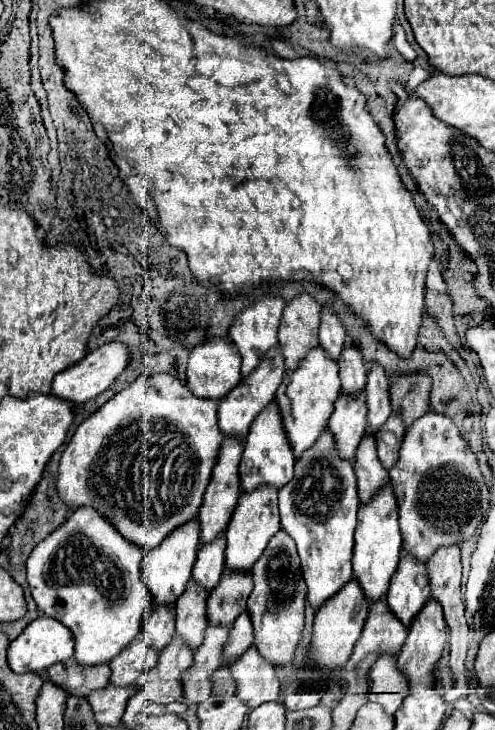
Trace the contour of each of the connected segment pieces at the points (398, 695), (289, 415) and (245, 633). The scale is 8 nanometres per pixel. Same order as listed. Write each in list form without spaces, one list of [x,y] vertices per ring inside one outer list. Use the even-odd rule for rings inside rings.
[[[402,684],[402,686],[398,688],[398,692],[380,692],[380,694],[370,692],[368,698],[374,700],[374,702],[378,702],[378,704],[382,704],[388,714],[394,714],[394,712],[398,710],[398,706],[402,704],[402,700],[404,700],[408,694],[410,694],[410,688],[408,688],[406,684]]]
[[[320,346],[312,348],[306,358],[300,360],[298,370],[292,370],[290,374],[284,376],[282,386],[276,392],[276,404],[282,410],[282,420],[284,428],[288,434],[288,440],[292,444],[294,456],[302,454],[308,450],[318,434],[322,434],[332,410],[334,410],[334,400],[340,394],[340,378],[338,378],[338,362],[330,358]]]
[[[244,610],[244,612],[234,620],[234,626],[230,628],[230,638],[228,638],[226,648],[224,648],[226,664],[232,662],[234,658],[242,656],[242,652],[244,652],[252,642],[254,642],[254,628],[252,628],[252,622],[250,622],[248,610]]]

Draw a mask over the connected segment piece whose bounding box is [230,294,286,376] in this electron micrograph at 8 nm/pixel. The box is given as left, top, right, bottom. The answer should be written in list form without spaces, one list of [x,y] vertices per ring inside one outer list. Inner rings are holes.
[[[264,294],[258,302],[244,308],[230,328],[230,338],[242,354],[242,376],[250,374],[260,356],[278,346],[276,334],[284,310],[284,300],[274,294]]]

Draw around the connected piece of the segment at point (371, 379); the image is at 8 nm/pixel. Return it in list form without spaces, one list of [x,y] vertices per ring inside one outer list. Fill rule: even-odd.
[[[374,362],[368,372],[368,382],[364,388],[366,404],[368,404],[368,426],[372,430],[378,430],[392,412],[388,390],[390,390],[390,380],[384,368]]]

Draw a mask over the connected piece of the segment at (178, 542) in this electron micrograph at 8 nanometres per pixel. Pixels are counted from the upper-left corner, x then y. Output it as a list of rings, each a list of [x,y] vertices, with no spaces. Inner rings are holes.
[[[194,518],[194,520],[188,520],[182,526],[178,526],[154,550],[148,552],[146,562],[144,562],[144,572],[146,572],[148,586],[150,586],[150,592],[152,592],[152,598],[156,604],[174,604],[176,598],[184,592],[184,588],[192,576],[198,546],[200,546],[200,522]]]

